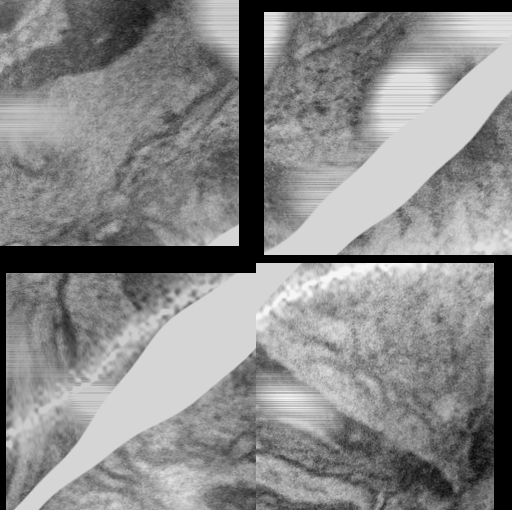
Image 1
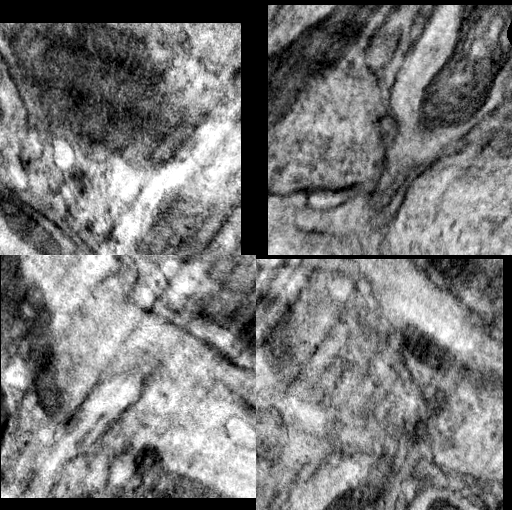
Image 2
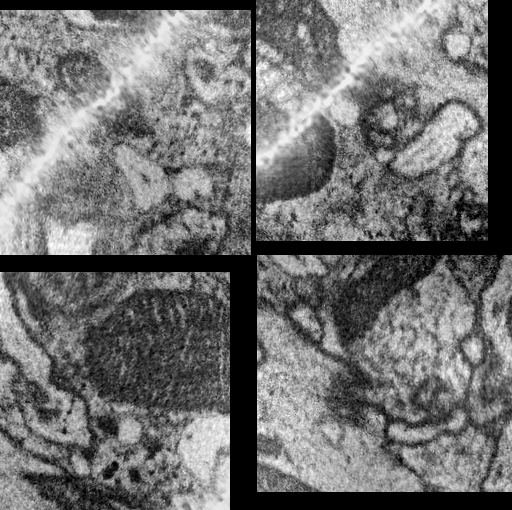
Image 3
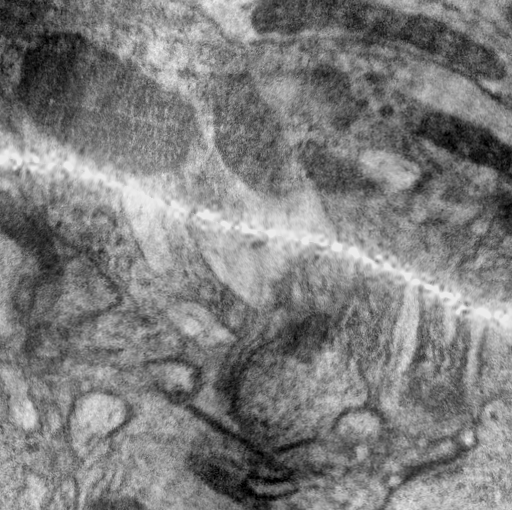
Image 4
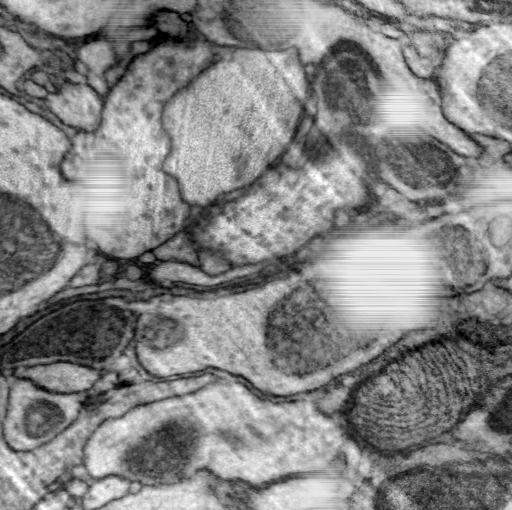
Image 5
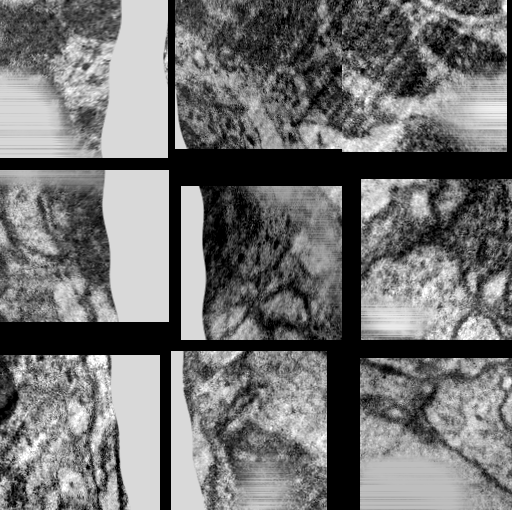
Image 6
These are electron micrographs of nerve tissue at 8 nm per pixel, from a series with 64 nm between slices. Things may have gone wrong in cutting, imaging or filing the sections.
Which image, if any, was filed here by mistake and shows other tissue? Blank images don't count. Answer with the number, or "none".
5

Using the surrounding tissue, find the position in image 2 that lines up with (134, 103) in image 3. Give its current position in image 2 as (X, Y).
(306, 356)

